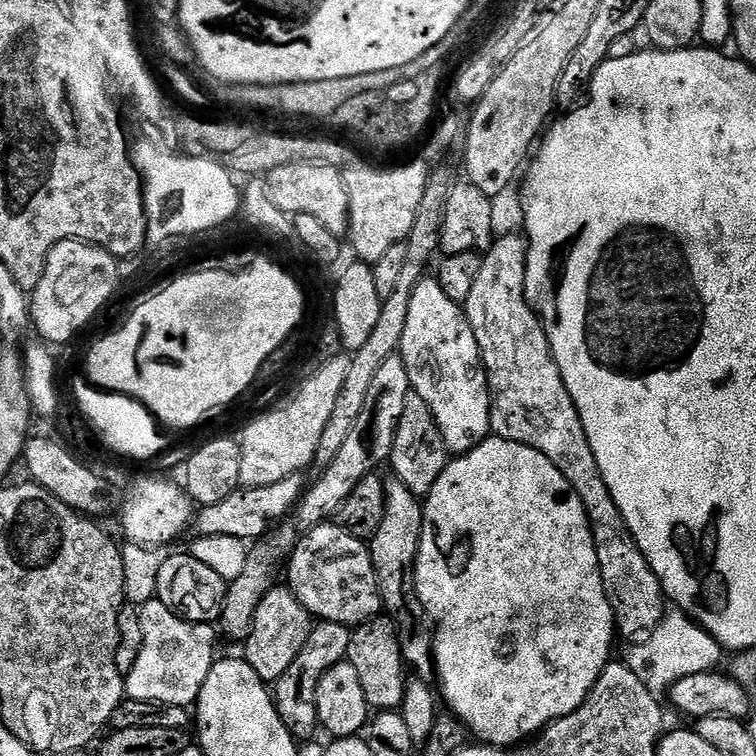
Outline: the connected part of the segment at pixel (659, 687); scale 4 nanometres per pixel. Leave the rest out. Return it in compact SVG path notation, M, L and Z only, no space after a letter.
M679 610L665 611L656 627L647 633L628 652L626 663L638 678L654 693L667 693L669 688L678 682L678 678L686 678L690 674L702 674L713 671L726 650L714 637L691 616Z

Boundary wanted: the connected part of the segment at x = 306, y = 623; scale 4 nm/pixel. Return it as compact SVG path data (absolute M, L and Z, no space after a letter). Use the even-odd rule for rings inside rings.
M273 586L258 602L253 616L252 627L248 629L243 655L247 662L266 682L275 682L286 674L286 670L298 658L306 638L310 634L314 620L298 602L296 595L286 586Z

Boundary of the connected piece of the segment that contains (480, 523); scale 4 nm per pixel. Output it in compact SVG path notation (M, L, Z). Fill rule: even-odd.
M493 435L476 448L449 459L438 482L434 482L422 503L424 525L416 551L416 593L424 607L425 617L434 625L434 659L436 676L440 680L439 695L479 743L495 744L497 747L519 745L525 738L537 735L547 724L553 724L558 718L578 710L578 706L586 702L604 667L613 659L612 639L618 636L618 625L602 586L592 523L582 506L582 498L578 498L572 483L564 477L562 470L558 470L558 466L554 466L554 462L550 462L550 458L546 458L546 454Z

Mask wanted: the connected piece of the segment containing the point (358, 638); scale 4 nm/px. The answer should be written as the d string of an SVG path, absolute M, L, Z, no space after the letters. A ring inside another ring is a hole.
M387 618L367 620L352 628L352 637L348 647L347 663L354 666L358 673L358 682L362 682L362 694L366 694L369 709L390 712L400 707L400 696L396 695L406 683L406 665L400 649L400 639L396 626ZM392 692L396 692L392 696ZM380 700L384 700L380 704ZM380 704L380 706L379 706Z

